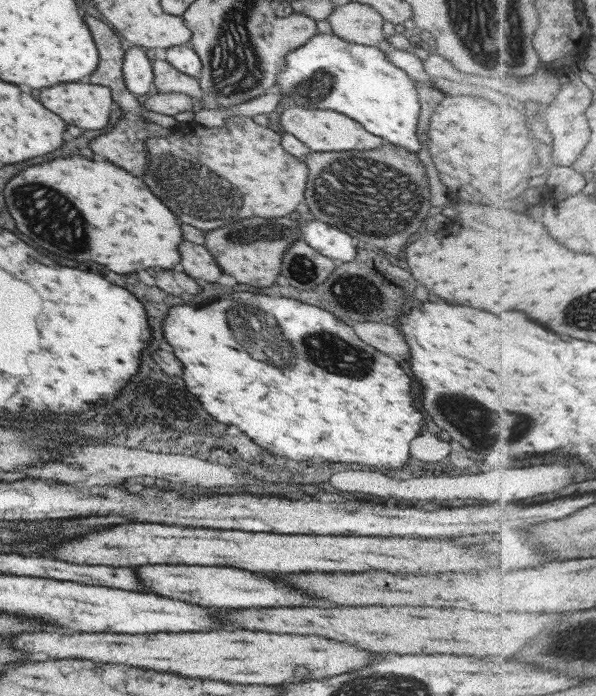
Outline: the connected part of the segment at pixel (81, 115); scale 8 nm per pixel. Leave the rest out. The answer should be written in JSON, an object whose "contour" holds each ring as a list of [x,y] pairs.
{"contour":[[[56,84],[40,92],[40,102],[54,114],[62,116],[68,124],[76,124],[82,130],[102,130],[111,125],[111,109],[115,108],[110,88],[98,84]]]}

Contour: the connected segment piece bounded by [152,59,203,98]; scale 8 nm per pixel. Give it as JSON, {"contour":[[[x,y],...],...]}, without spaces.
{"contour":[[[157,59],[153,66],[153,83],[160,93],[180,92],[202,98],[198,77],[191,77],[174,68],[166,59]]]}

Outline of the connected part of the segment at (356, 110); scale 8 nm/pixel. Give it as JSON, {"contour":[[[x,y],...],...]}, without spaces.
{"contour":[[[318,32],[301,47],[290,49],[285,56],[285,65],[277,74],[276,88],[295,104],[312,107],[314,110],[334,110],[360,123],[370,134],[383,138],[388,143],[408,148],[408,152],[420,151],[417,122],[420,102],[414,80],[409,74],[392,64],[378,46],[366,46],[348,42],[332,33]]]}

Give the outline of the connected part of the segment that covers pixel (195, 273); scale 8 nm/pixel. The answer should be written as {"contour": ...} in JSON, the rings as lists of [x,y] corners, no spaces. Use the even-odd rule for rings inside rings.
{"contour":[[[183,240],[179,246],[179,253],[182,256],[178,269],[194,278],[202,278],[206,282],[216,282],[223,272],[218,266],[216,259],[204,245],[198,245]]]}

